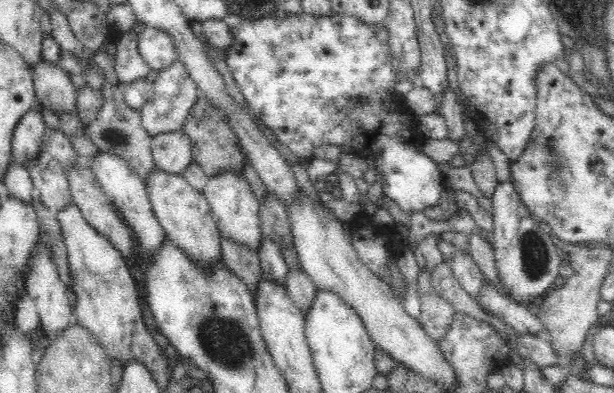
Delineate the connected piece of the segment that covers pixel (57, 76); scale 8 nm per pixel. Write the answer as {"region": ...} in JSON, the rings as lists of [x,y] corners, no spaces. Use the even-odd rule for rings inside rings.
{"region":[[[37,61],[30,66],[35,97],[39,104],[51,109],[54,113],[66,111],[75,114],[75,94],[69,73],[50,61]]]}

